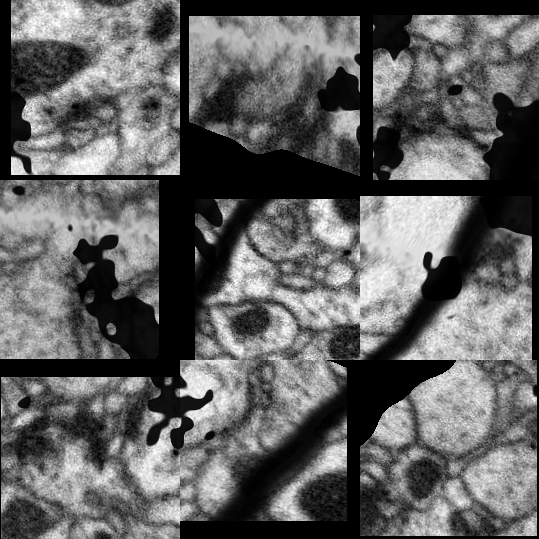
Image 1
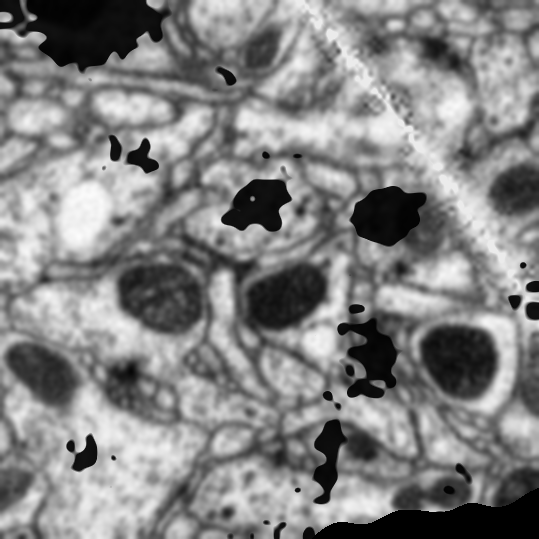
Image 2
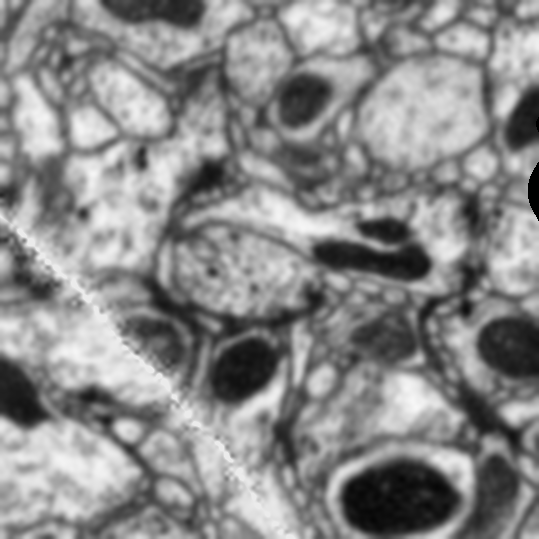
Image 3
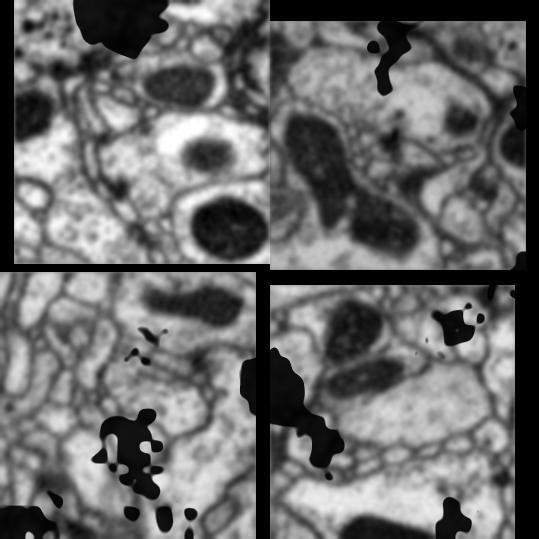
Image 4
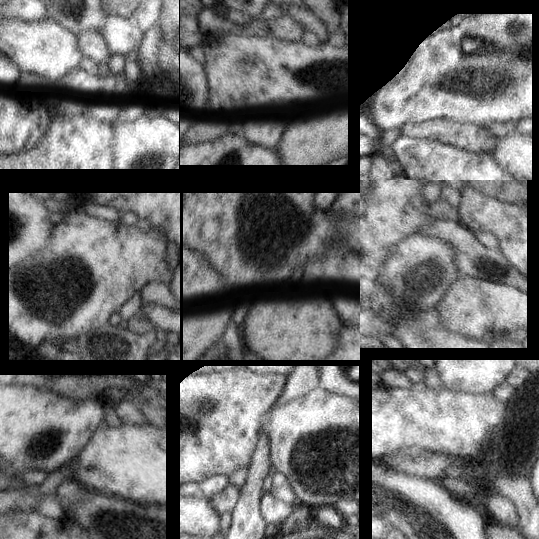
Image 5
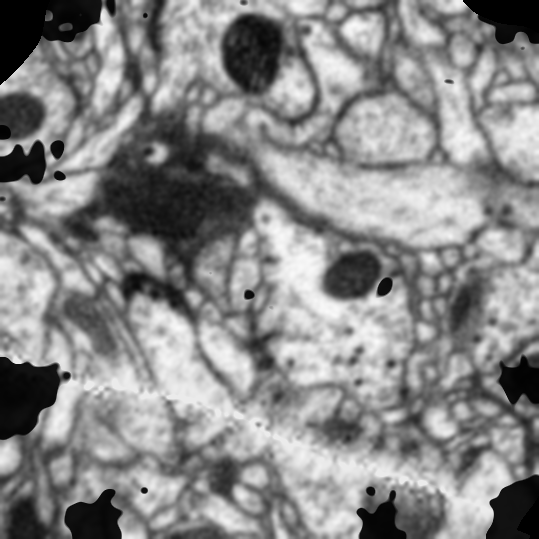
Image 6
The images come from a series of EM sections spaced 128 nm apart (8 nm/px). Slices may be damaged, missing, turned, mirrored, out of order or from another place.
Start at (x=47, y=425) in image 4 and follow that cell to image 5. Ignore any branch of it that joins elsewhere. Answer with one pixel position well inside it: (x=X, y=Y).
(x=119, y=36)

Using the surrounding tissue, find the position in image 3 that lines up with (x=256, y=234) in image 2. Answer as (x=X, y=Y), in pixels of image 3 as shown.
(x=242, y=298)

